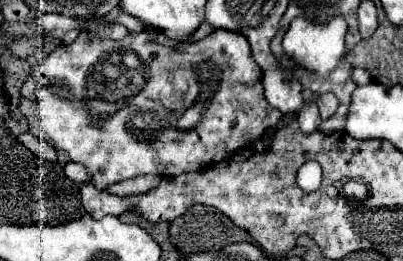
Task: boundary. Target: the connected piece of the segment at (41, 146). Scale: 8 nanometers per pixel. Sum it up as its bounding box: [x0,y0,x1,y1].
[19,132,57,162]

